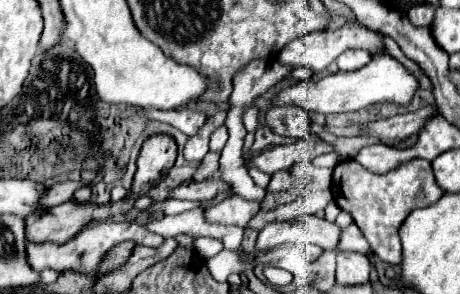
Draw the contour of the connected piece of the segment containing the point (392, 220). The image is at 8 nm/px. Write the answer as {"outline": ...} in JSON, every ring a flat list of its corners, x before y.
{"outline":[[342,160,334,168,332,194,334,194,334,202,342,210,352,214,356,226,370,242,372,252,388,264,400,264,402,244,400,244,398,228,412,210,434,204,438,198,442,198,444,192,436,184,432,164,428,160,412,160,404,164,404,168,398,168,388,176,372,176,372,172,360,168,356,160]]}

